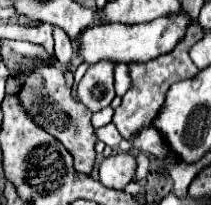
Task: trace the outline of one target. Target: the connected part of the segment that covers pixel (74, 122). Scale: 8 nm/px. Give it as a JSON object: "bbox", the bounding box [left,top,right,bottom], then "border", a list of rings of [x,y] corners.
{"bbox":[18,60,98,176],"border":[[[36,60],[34,70],[30,74],[22,72],[18,74],[18,78],[22,80],[22,88],[20,88],[22,106],[30,112],[30,116],[34,116],[34,120],[38,120],[38,124],[42,124],[42,128],[50,130],[50,134],[66,146],[66,150],[74,158],[74,170],[78,174],[90,176],[94,168],[94,158],[96,158],[96,150],[94,150],[94,144],[98,142],[96,128],[90,122],[92,112],[84,104],[80,104],[72,96],[70,86],[66,86],[64,72],[54,64]]]}

